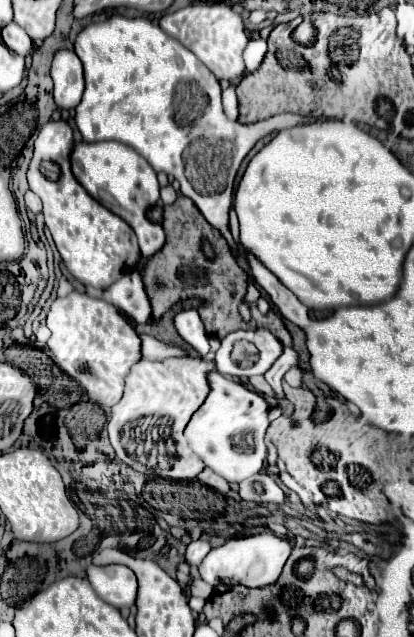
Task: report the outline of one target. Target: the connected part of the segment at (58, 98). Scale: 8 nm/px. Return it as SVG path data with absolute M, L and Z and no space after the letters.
M60 49L52 61L54 79L54 101L60 109L72 111L84 93L84 71L82 61L72 49Z

